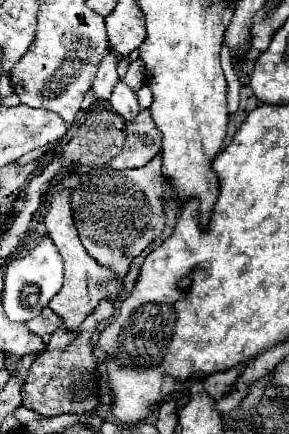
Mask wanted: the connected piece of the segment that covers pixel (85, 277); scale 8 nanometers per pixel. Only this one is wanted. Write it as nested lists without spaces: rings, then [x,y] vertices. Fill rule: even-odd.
[[[69,189],[53,193],[49,211],[45,215],[45,225],[47,225],[49,237],[57,245],[57,249],[63,257],[63,263],[65,263],[65,283],[63,283],[61,291],[49,301],[49,307],[63,319],[65,329],[73,331],[97,307],[99,299],[103,299],[103,297],[105,299],[109,299],[109,297],[115,299],[121,293],[121,281],[115,279],[109,269],[103,269],[101,265],[97,265],[97,261],[91,259],[89,253],[85,251],[85,247],[81,245],[77,229],[75,229],[75,221],[73,221]]]

